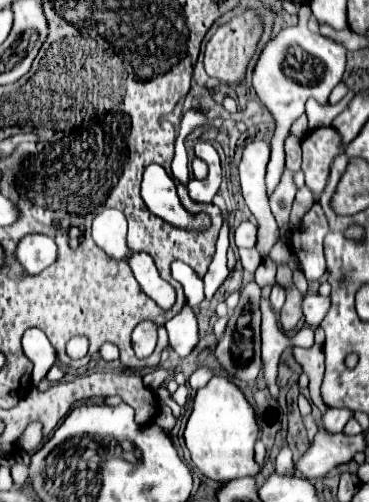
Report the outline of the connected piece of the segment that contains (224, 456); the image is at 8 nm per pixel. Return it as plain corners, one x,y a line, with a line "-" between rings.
215,376
207,386
197,390
183,436
193,464
211,480
235,480
259,472
253,456
253,444
259,438
255,410
243,392
225,376

